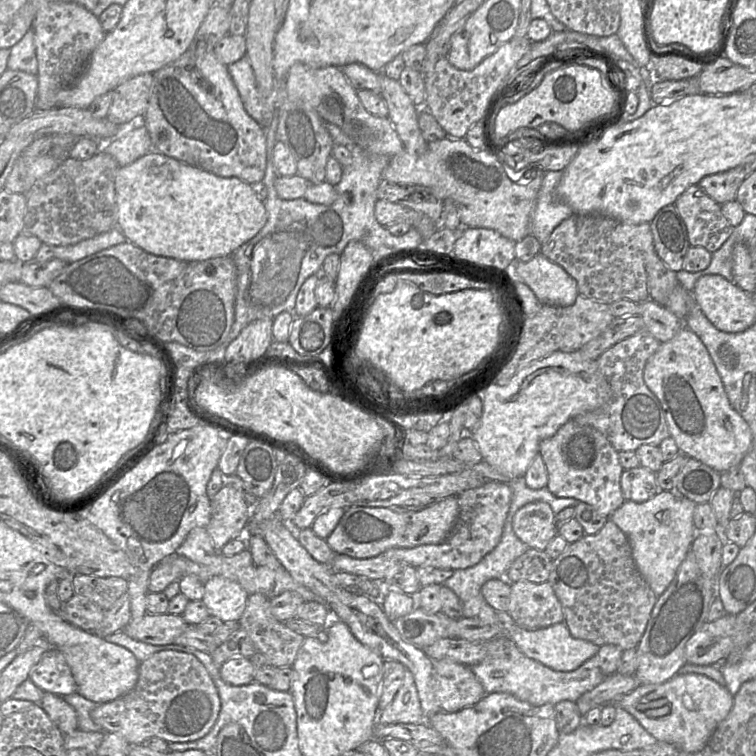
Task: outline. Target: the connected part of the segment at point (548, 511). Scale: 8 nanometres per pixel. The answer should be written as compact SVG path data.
M537 501L521 507L513 519L516 536L529 548L544 551L558 534L556 515L546 502Z

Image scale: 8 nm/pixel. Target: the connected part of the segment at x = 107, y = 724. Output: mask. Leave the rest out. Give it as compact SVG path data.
M174 650L160 651L141 662L138 672L137 684L131 692L114 701L98 704L92 710L91 718L103 732L122 736L130 745L143 744L152 737L167 743L192 742L209 733L219 716L220 698L212 678L195 656Z

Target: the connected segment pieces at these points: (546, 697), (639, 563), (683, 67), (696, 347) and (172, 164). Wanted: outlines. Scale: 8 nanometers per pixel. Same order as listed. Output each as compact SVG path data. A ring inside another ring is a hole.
M504 638L506 657L485 658L469 666L482 684L485 693L503 692L533 706L556 705L563 700L575 702L582 694L599 685L605 676L601 672L597 655L585 661L573 671L556 671L525 656L512 640Z
M659 491L642 503L626 500L608 517L627 536L636 568L657 597L674 579L696 537L693 516L697 504L675 494L674 491Z
M650 55L650 61L646 67L657 71L658 81L696 77L703 69L699 64L675 55Z
M683 325L671 340L661 343L648 359L643 379L665 413L669 434L679 453L719 473L740 466L751 448L750 427L730 405L713 360L694 332Z
M152 151L141 156L127 166L119 167L115 178L117 205L117 227L127 241L156 256L169 257L182 261L204 261L211 258L231 256L240 246L255 237L267 221L267 211L264 202L258 199L254 187L237 177L221 177L199 167L185 164L158 151Z

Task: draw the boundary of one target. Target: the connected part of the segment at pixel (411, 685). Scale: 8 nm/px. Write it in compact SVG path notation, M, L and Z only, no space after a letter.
M406 669L403 684L393 701L378 715L382 724L420 724L424 720L421 703L413 674Z

